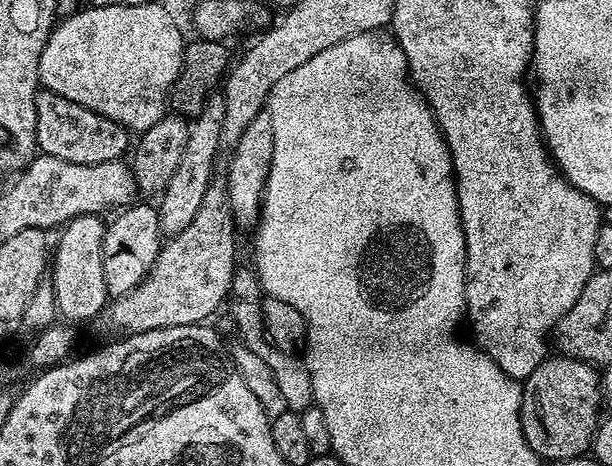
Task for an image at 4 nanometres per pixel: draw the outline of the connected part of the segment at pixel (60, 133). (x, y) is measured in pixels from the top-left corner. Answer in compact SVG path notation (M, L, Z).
M44 89L38 90L35 113L37 150L40 154L59 157L75 165L99 165L121 159L124 151L130 150L131 135L126 128L91 109L83 109L83 105L75 105L75 101L67 101L67 97L59 97Z

